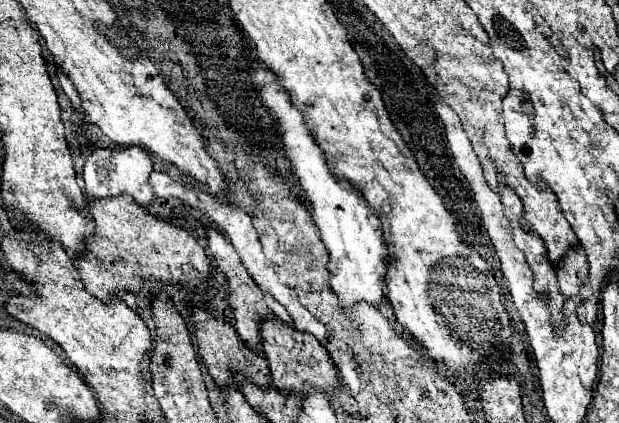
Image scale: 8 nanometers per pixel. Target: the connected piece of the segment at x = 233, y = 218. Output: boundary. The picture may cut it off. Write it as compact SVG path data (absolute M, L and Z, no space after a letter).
M152 172L148 182L152 184L152 190L154 190L154 194L156 194L158 198L176 196L176 198L184 200L186 204L194 206L194 210L200 210L202 214L206 214L208 220L210 220L212 224L216 224L216 226L220 228L220 232L224 232L224 236L226 236L226 238L230 240L230 244L236 248L236 252L238 252L244 268L246 268L248 274L254 278L254 282L262 288L262 292L270 294L276 302L280 302L280 304L288 310L288 314L292 316L294 328L296 328L298 332L314 334L314 330L310 330L310 328L312 328L310 324L320 324L320 322L318 322L306 308L300 306L298 296L294 294L294 290L288 288L288 286L284 286L284 284L278 280L276 266L272 264L272 254L264 254L264 246L262 246L262 242L260 242L260 238L258 238L258 230L252 226L252 218L250 218L244 210L234 208L234 206L228 206L228 204L222 204L222 202L218 202L216 198L212 198L210 194L200 192L200 190L196 190L196 188L190 188L190 186L184 186L184 184L176 184L168 174L162 174L162 172Z

